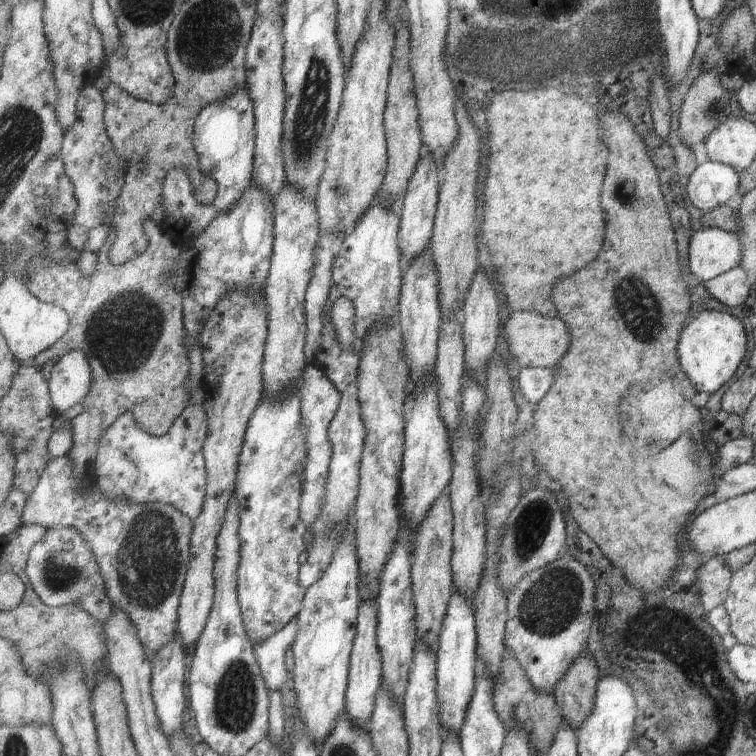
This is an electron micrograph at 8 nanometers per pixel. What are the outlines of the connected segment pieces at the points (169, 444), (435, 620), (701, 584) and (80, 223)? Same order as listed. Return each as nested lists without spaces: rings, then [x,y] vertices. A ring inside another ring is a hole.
[[[190,403],[187,409],[174,422],[172,429],[162,437],[156,437],[142,428],[137,428],[137,422],[131,411],[124,412],[109,428],[100,440],[98,455],[92,467],[94,483],[109,499],[125,499],[133,505],[145,503],[163,503],[177,507],[191,522],[194,522],[204,509],[208,489],[208,470],[203,445],[208,438],[208,416],[203,403]],[[191,420],[197,420],[197,426]]]
[[[445,491],[432,512],[418,527],[415,550],[412,555],[412,589],[416,602],[416,632],[421,643],[437,650],[441,629],[448,614],[454,578],[452,575],[452,556],[454,551],[454,512],[449,491]]]
[[[713,557],[695,569],[698,600],[705,613],[722,605],[728,589],[730,570],[722,558]]]
[[[89,83],[83,87],[78,100],[76,124],[64,133],[64,150],[61,158],[65,170],[73,182],[80,208],[76,212],[76,221],[70,227],[69,240],[80,253],[86,250],[93,229],[104,224],[110,205],[123,192],[128,176],[128,160],[123,160],[115,152],[105,122],[106,104],[101,89]]]

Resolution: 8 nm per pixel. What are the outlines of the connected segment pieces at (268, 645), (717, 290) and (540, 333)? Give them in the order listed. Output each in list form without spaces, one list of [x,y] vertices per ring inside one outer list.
[[[293,619],[283,630],[276,632],[267,641],[262,642],[256,646],[256,657],[260,662],[261,672],[267,683],[268,691],[270,693],[279,692],[285,688],[285,684],[289,684],[289,675],[287,674],[287,666],[285,666],[285,660],[287,660],[287,652],[293,650],[294,642],[298,635],[298,620]]]
[[[733,267],[703,283],[709,294],[725,306],[741,306],[749,294],[751,275]]]
[[[531,311],[511,312],[504,326],[506,342],[521,368],[552,367],[565,356],[567,350],[567,330],[565,322],[559,318],[547,318]]]

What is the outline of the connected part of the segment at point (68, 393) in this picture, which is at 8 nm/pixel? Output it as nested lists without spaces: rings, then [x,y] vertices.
[[[68,350],[52,366],[49,394],[59,415],[82,401],[91,388],[91,368],[83,352]]]

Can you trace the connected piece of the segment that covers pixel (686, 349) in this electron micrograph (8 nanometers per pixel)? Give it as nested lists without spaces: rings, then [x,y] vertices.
[[[702,310],[681,329],[676,357],[680,369],[686,374],[694,390],[714,393],[721,388],[737,370],[745,354],[745,332],[742,324],[733,316],[716,310]]]

